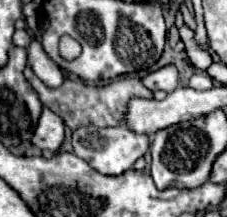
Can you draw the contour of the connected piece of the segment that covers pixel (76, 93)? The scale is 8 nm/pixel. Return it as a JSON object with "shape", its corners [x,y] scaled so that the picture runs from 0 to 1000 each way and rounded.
{"shape":[[[119,304],[110,313],[110,359],[119,378],[145,396],[145,415],[172,433],[172,461],[189,470],[189,488],[207,488],[216,507],[233,507],[242,525],[260,516],[251,488],[260,479],[295,479],[304,488],[304,516],[269,525],[278,562],[330,599],[348,581],[383,581],[383,571],[419,571],[419,581],[524,581],[542,571],[551,553],[551,525],[559,525],[559,470],[577,452],[674,452],[674,424],[648,415],[612,359],[586,359],[586,350],[551,350],[551,359],[524,359],[524,369],[498,369],[463,396],[401,396],[401,387],[374,387],[366,369],[339,369],[339,359],[295,359],[260,406],[207,406],[154,341],[145,323]]]}

